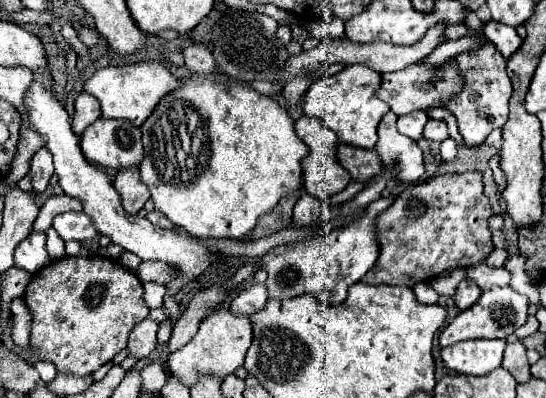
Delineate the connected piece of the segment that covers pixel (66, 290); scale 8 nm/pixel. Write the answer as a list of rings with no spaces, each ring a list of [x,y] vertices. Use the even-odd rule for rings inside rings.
[[[63,257],[55,263],[49,263],[47,267],[43,267],[43,271],[33,275],[23,301],[33,315],[33,349],[43,361],[55,363],[59,373],[75,375],[91,375],[101,365],[109,363],[121,349],[125,349],[129,331],[149,315],[149,309],[143,301],[143,285],[137,275],[129,273],[121,267],[121,263],[107,257]]]

